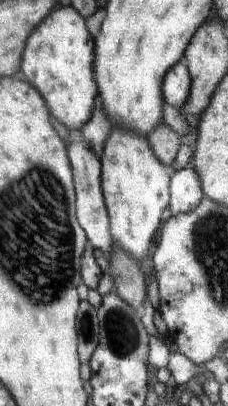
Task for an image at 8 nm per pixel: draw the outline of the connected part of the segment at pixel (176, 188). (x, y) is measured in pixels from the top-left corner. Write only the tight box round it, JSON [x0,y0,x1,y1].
[168,169,203,216]

